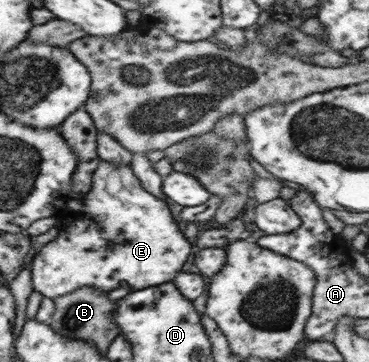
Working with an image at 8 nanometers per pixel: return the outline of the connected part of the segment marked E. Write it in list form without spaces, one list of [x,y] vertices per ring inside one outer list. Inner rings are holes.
[[[101,161],[93,172],[91,189],[81,200],[84,204],[81,211],[68,213],[73,218],[72,224],[61,227],[57,236],[34,255],[31,264],[35,291],[52,300],[85,286],[99,288],[106,294],[119,287],[133,292],[171,282],[181,272],[193,247],[179,230],[168,203],[143,189],[140,179],[128,165]]]

